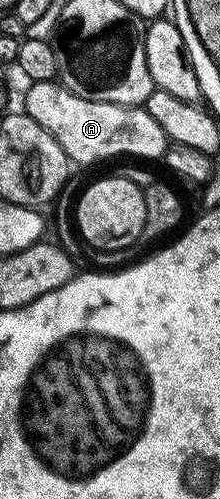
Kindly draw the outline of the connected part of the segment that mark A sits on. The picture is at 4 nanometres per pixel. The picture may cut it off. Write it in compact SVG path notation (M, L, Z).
M58 81L31 82L23 98L22 109L45 132L49 132L61 144L72 163L87 166L102 158L115 158L118 154L132 154L135 158L162 159L169 149L169 140L163 130L149 116L146 109L118 106L97 100L85 100L69 92Z

